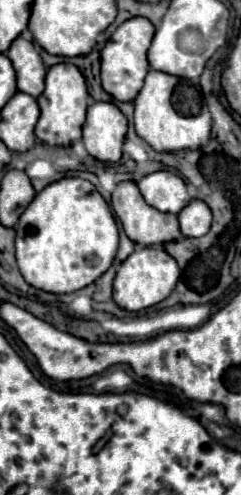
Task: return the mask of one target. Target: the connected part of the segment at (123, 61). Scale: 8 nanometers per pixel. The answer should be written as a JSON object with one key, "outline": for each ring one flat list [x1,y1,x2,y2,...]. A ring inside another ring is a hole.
{"outline":[[133,17,121,23,107,45,101,51,101,83,103,89,113,95,117,101,133,101,137,93,141,91,143,79,149,71,147,63,147,49,151,45,151,39,155,35,155,27,145,17]]}

